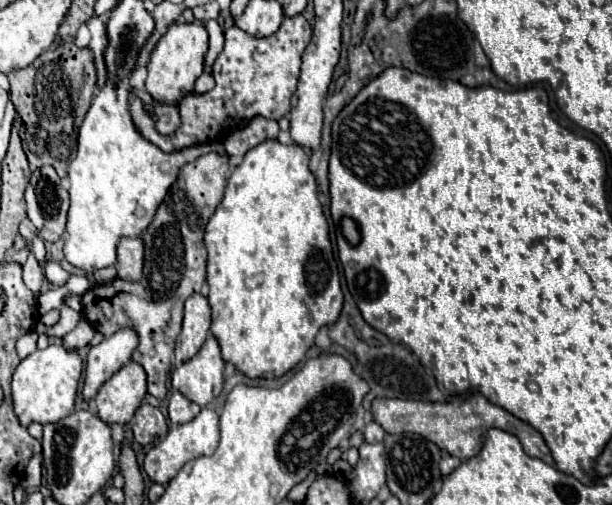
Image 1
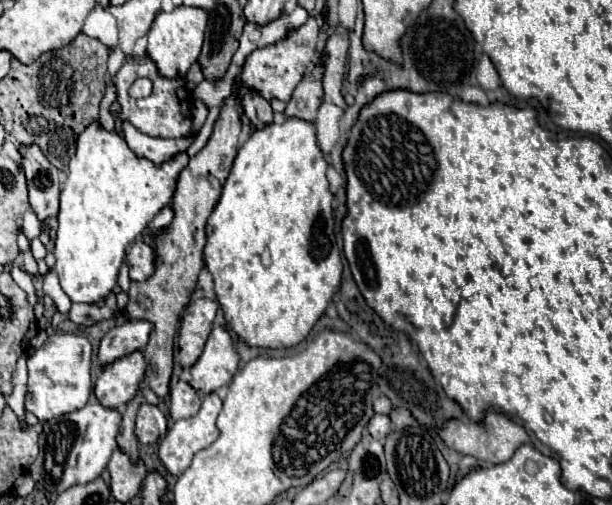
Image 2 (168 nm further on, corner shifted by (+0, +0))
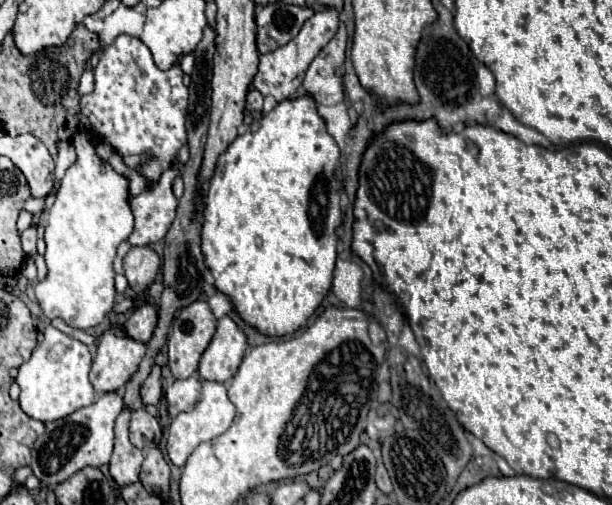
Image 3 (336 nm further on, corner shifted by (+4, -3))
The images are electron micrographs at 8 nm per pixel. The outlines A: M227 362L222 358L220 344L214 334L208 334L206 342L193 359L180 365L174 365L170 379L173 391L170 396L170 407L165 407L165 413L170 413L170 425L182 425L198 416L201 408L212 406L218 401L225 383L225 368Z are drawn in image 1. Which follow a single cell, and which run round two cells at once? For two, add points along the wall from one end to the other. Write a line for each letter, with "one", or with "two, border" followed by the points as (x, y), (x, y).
A: two, border (173, 390), (180, 390), (200, 408)

